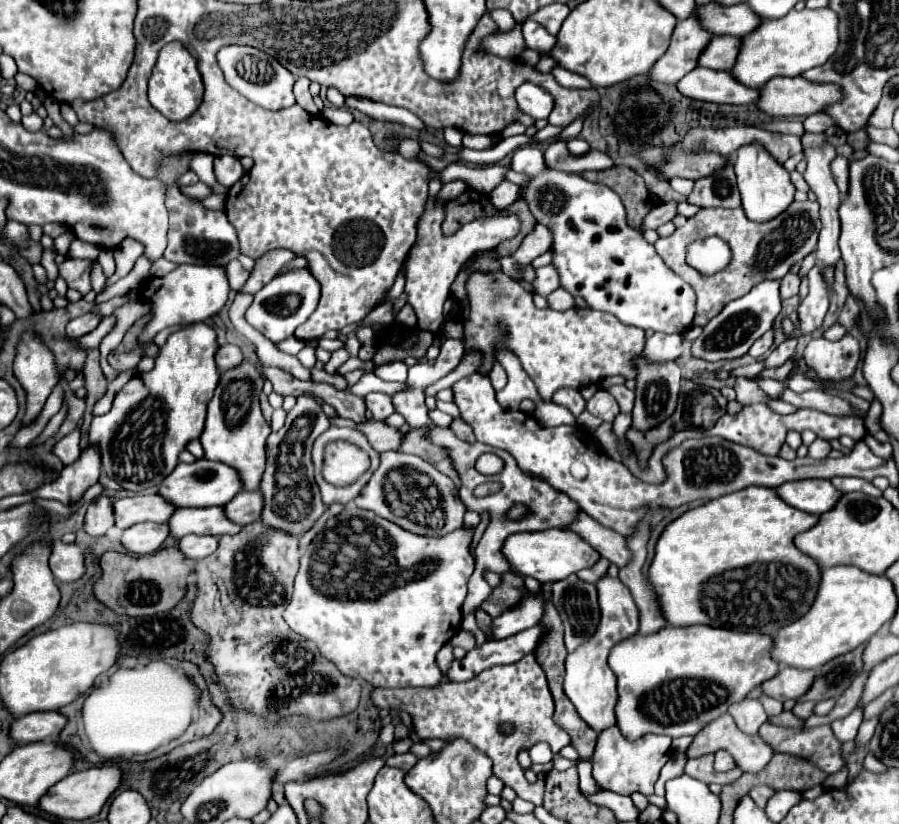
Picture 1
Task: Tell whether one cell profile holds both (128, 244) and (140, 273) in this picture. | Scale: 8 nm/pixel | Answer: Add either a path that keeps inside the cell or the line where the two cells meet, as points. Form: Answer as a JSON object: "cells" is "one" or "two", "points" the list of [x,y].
{"cells":"two","points":[[105,290],[109,286],[112,286],[114,283],[116,283],[118,280],[127,276],[133,269],[138,258],[144,255]]}

